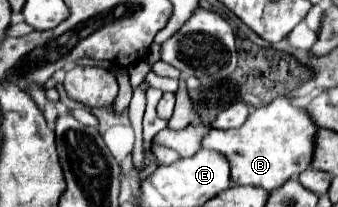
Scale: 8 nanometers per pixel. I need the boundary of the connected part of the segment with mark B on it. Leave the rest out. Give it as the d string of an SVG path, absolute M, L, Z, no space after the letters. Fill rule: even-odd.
M278 96L272 104L256 108L242 128L210 130L202 140L202 148L218 150L230 160L234 184L276 190L310 168L318 130L320 128L308 118L306 110L292 102L292 96Z

